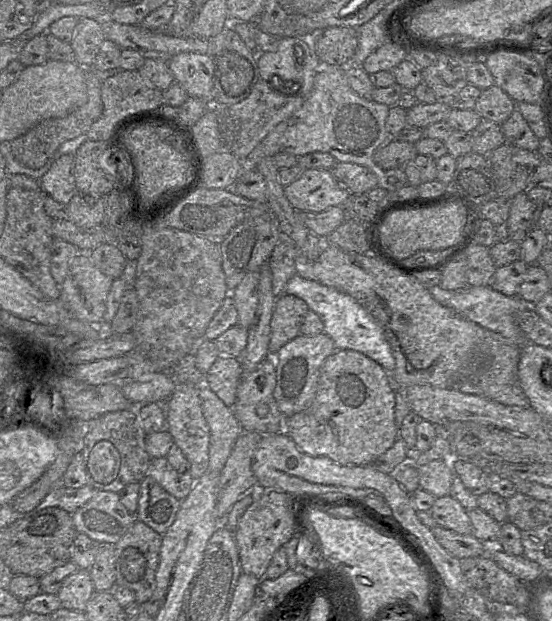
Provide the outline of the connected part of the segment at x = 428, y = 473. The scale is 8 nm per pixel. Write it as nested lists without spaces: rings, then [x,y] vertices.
[[[451,453],[450,456],[446,459],[442,460],[433,460],[423,466],[418,466],[418,471],[419,471],[419,487],[428,493],[432,494],[436,498],[441,498],[444,496],[449,496],[450,495],[450,489],[452,485],[452,481],[454,478],[454,473],[452,469],[449,468],[449,461],[452,459],[455,463],[457,459],[465,459],[465,458],[458,458],[455,454]]]

